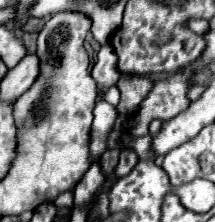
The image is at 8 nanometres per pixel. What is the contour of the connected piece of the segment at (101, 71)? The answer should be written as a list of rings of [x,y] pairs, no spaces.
[[[102,46],[98,52],[98,62],[92,70],[92,78],[96,80],[98,88],[106,92],[106,88],[114,86],[116,80],[120,78],[120,72],[116,68],[116,54],[112,52],[110,46]]]

